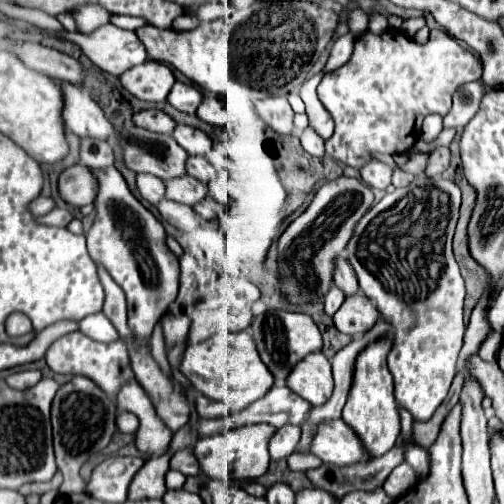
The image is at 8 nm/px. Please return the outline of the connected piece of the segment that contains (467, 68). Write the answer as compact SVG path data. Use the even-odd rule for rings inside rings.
M389 28L381 34L373 34L367 30L361 36L357 36L355 50L349 62L333 72L327 72L317 88L321 104L335 120L335 132L325 142L325 152L337 162L343 162L357 170L365 162L371 162L373 154L387 154L387 156L405 154L419 140L423 118L431 112L445 116L451 110L453 92L461 84L479 80L481 76L483 76L481 56L459 46L459 42L453 36L449 36L443 28L433 28L425 44L415 42L413 38L405 36L401 30L395 28Z

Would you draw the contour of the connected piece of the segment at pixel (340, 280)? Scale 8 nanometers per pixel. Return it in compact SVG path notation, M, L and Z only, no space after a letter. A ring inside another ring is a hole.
M343 256L337 258L337 268L333 272L333 280L337 282L337 286L341 286L341 290L345 292L345 296L351 296L351 294L359 292L357 276L355 276L353 268L349 266L349 262Z

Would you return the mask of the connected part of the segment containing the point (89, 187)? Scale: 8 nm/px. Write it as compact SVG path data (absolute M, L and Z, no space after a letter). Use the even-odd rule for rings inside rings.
M83 164L63 170L59 176L59 192L61 192L61 198L75 208L93 204L97 196L95 172Z

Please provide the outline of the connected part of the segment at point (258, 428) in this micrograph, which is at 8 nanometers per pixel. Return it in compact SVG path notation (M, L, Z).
M267 424L241 426L241 428L229 430L225 434L199 438L191 450L197 456L203 474L207 474L209 478L217 478L217 476L223 480L227 480L227 478L237 478L237 480L259 478L269 468L267 446L269 446L269 438L273 436L273 430L277 430L277 428L267 426Z

